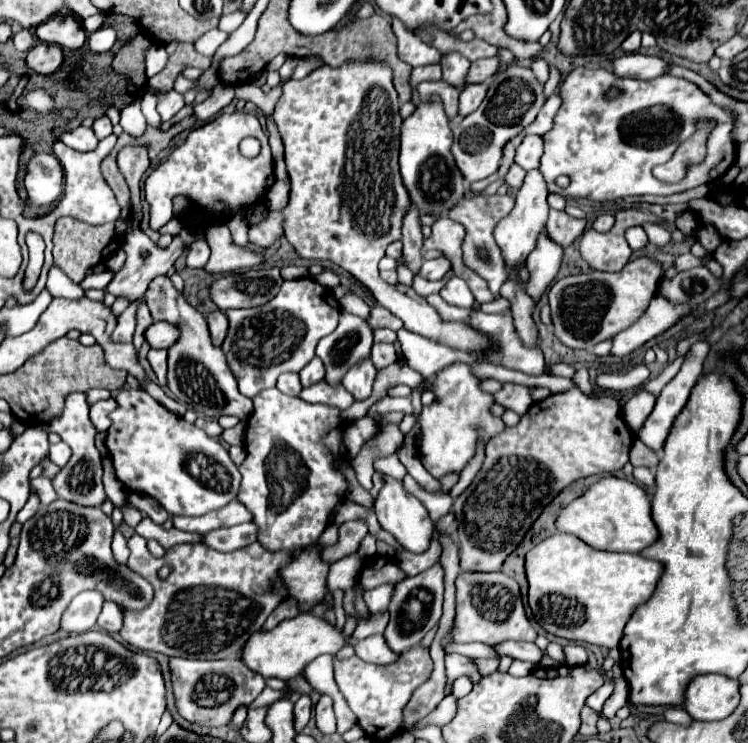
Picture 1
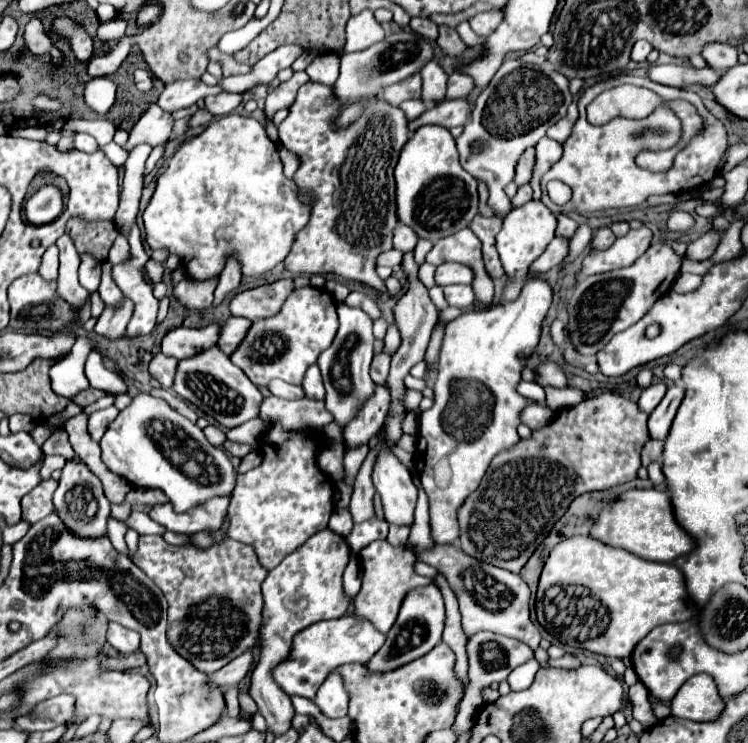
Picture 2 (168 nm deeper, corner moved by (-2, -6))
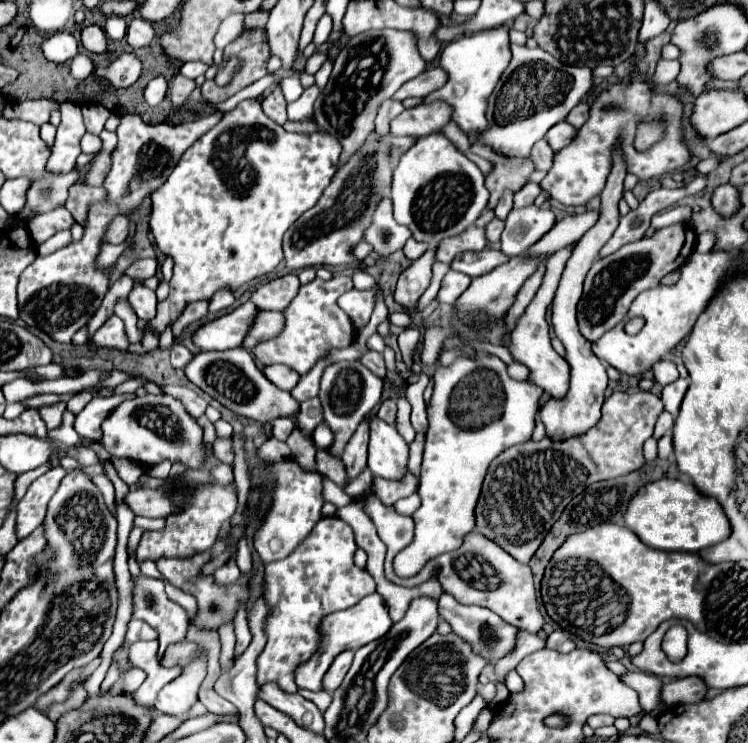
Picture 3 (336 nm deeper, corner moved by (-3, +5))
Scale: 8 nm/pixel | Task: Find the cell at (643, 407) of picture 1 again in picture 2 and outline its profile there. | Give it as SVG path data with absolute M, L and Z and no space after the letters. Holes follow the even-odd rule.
M655 383L655 385L647 387L647 389L643 389L643 393L641 393L639 401L637 401L639 409L641 409L643 413L651 415L651 411L653 411L653 409L659 405L659 401L663 399L665 391L667 391L667 387L665 387L663 383Z

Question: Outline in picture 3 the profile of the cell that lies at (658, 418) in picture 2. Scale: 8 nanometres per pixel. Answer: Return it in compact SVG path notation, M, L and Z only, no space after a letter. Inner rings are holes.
M678 378L676 382L664 386L662 390L662 402L664 402L664 408L666 412L670 412L674 418L678 416L678 408L680 408L680 402L686 394L686 388L688 388L688 382L684 378Z

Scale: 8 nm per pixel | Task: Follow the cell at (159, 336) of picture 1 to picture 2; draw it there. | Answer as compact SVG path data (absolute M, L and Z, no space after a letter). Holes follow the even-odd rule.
M207 325L201 329L179 327L179 329L169 331L163 337L161 351L165 355L177 357L177 359L187 359L187 357L193 357L195 353L199 353L201 349L215 345L217 337L219 337L219 325Z

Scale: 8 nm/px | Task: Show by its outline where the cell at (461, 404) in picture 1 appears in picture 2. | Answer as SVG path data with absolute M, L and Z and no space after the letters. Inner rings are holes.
M531 275L525 283L519 299L511 303L503 303L497 307L489 307L485 311L469 311L461 317L453 319L445 327L445 337L439 353L437 379L433 385L435 403L429 411L423 411L419 417L419 443L415 467L419 471L421 485L429 497L431 507L431 535L435 543L453 543L459 535L457 525L457 509L465 501L465 497L479 487L481 477L485 475L491 459L503 451L513 447L519 441L517 425L519 413L531 401L521 397L515 387L521 381L521 371L527 367L527 357L535 353L541 335L541 321L545 319L553 301L553 291L545 279Z

